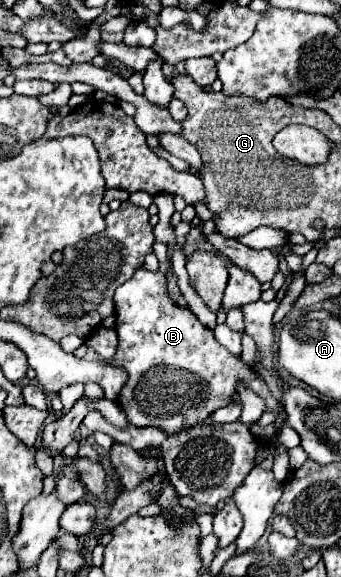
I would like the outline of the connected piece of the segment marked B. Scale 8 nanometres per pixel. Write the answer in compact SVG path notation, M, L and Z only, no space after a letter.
M143 266L137 268L133 278L115 292L115 314L119 346L111 364L129 372L129 382L117 398L129 424L159 426L167 434L175 434L181 428L205 420L217 408L231 404L241 380L265 398L267 410L279 408L279 402L253 368L227 352L195 314L171 302L163 272L149 272Z

